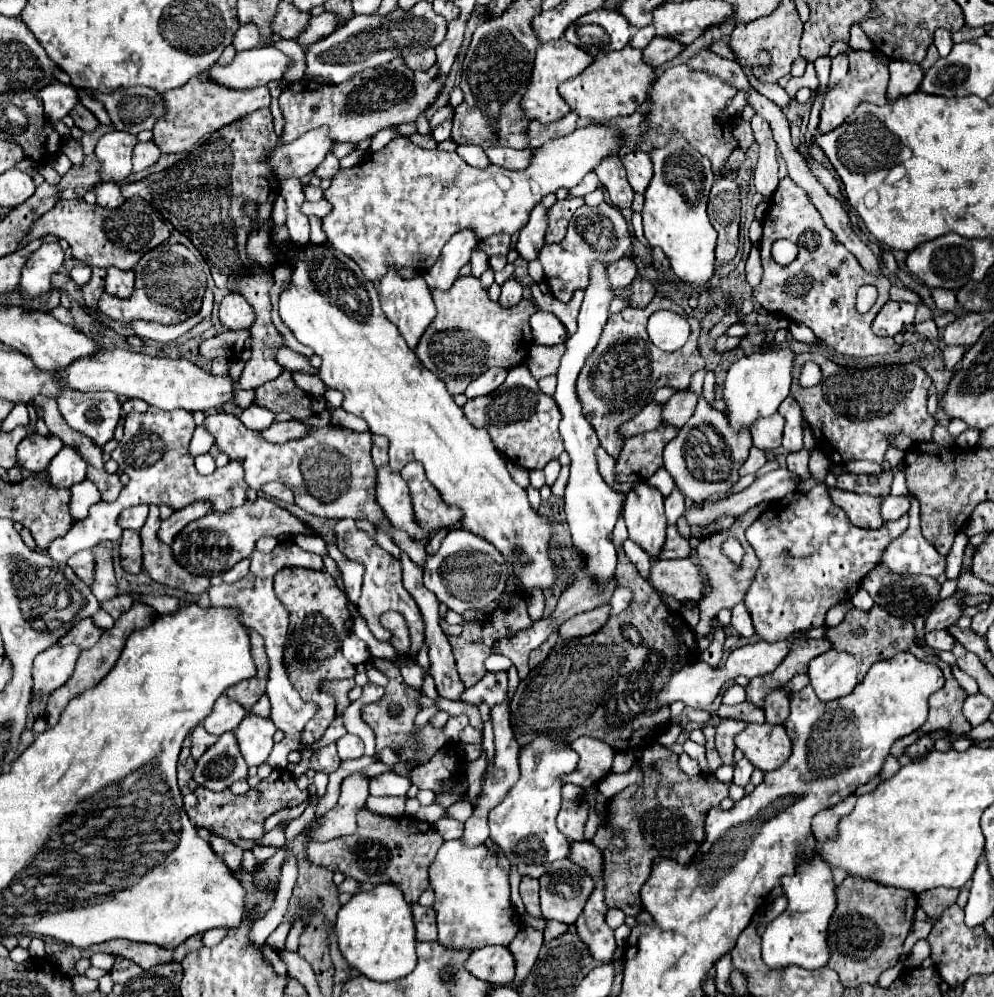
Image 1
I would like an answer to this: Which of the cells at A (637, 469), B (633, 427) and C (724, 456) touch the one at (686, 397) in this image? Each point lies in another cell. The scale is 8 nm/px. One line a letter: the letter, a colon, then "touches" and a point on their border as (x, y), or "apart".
A: touches (670, 425)
B: touches (660, 414)
C: touches (692, 414)

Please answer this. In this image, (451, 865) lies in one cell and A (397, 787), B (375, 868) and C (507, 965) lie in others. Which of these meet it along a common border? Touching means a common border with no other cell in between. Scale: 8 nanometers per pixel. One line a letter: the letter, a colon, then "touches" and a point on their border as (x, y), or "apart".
A: apart
B: touches (431, 862)
C: touches (491, 945)

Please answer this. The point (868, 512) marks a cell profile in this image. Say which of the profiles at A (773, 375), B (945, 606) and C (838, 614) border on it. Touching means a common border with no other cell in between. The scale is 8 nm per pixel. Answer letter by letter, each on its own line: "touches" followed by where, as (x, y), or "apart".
A: apart
B: apart
C: apart

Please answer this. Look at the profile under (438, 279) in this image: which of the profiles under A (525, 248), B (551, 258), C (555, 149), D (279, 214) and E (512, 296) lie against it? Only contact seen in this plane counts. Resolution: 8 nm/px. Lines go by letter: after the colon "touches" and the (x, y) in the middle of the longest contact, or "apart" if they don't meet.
A: apart
B: apart
C: touches (447, 241)
D: apart
E: apart

